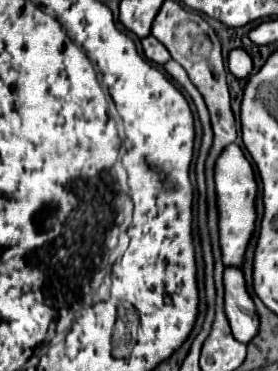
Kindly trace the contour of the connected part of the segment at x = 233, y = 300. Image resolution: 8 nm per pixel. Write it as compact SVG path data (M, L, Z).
M238 267L224 269L224 313L232 327L232 335L240 343L248 343L258 333L258 313Z

